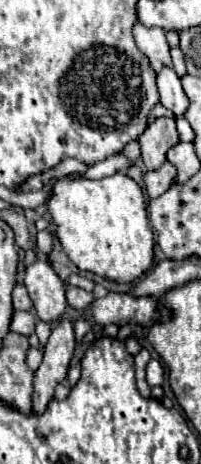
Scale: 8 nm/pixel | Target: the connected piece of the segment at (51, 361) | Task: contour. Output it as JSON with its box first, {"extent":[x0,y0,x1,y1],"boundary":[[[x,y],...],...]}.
{"extent":[33,319,75,413],"boundary":[[[61,319],[55,323],[53,333],[43,349],[43,361],[35,371],[35,391],[33,391],[33,411],[43,413],[47,403],[53,399],[53,391],[59,383],[65,381],[69,371],[69,361],[75,349],[73,323]]]}

